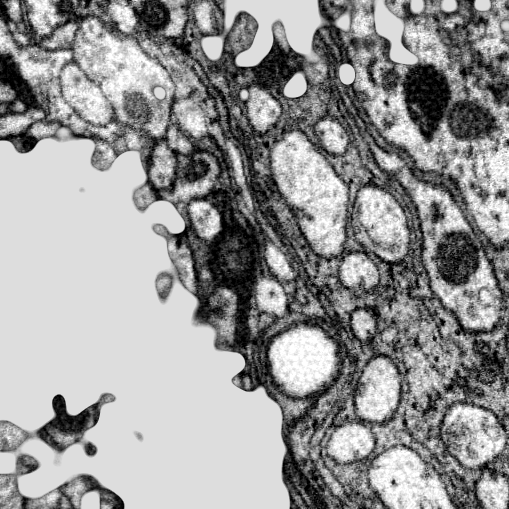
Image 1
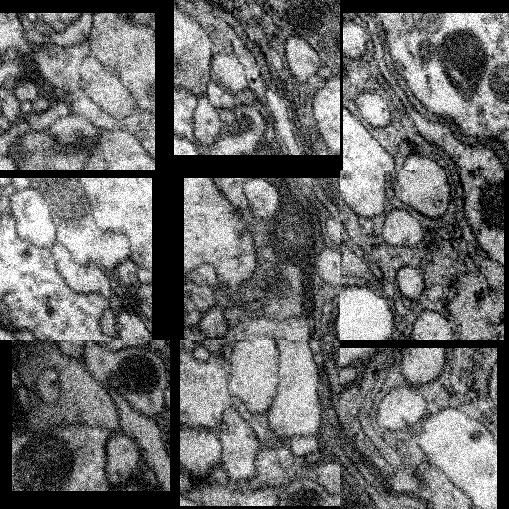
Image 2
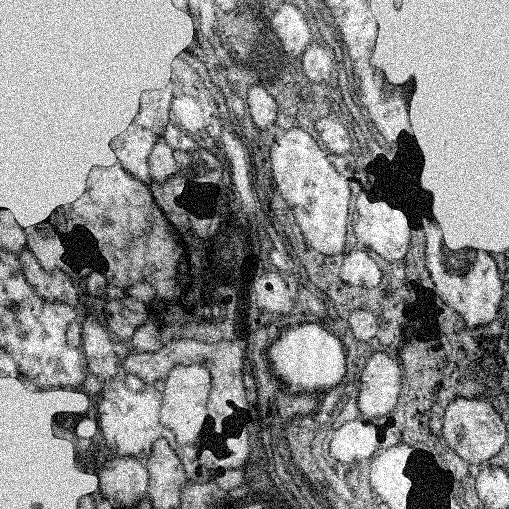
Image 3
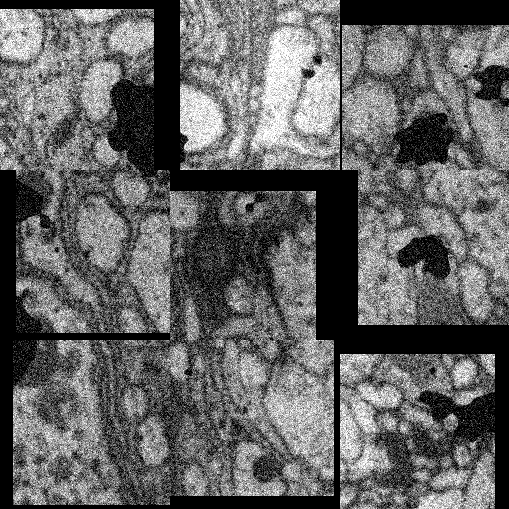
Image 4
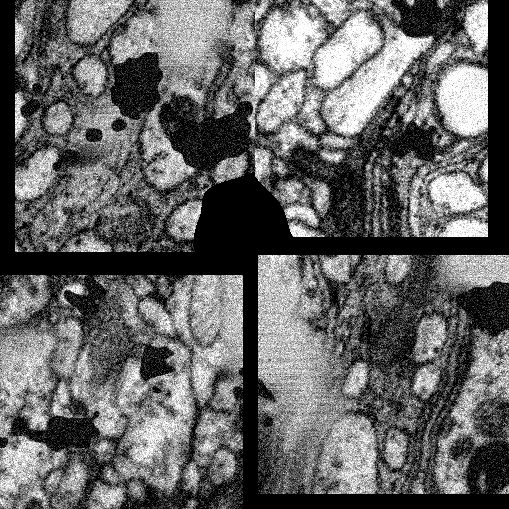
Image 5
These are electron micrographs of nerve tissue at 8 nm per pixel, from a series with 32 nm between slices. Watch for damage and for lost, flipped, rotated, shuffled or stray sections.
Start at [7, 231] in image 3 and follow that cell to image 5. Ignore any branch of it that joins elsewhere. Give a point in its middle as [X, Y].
[69, 340]

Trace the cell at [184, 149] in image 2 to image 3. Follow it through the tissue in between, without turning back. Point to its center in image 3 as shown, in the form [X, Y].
[103, 205]

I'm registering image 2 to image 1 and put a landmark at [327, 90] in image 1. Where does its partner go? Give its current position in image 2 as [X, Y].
[365, 64]

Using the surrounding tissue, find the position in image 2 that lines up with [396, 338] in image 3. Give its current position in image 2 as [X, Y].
[444, 293]

